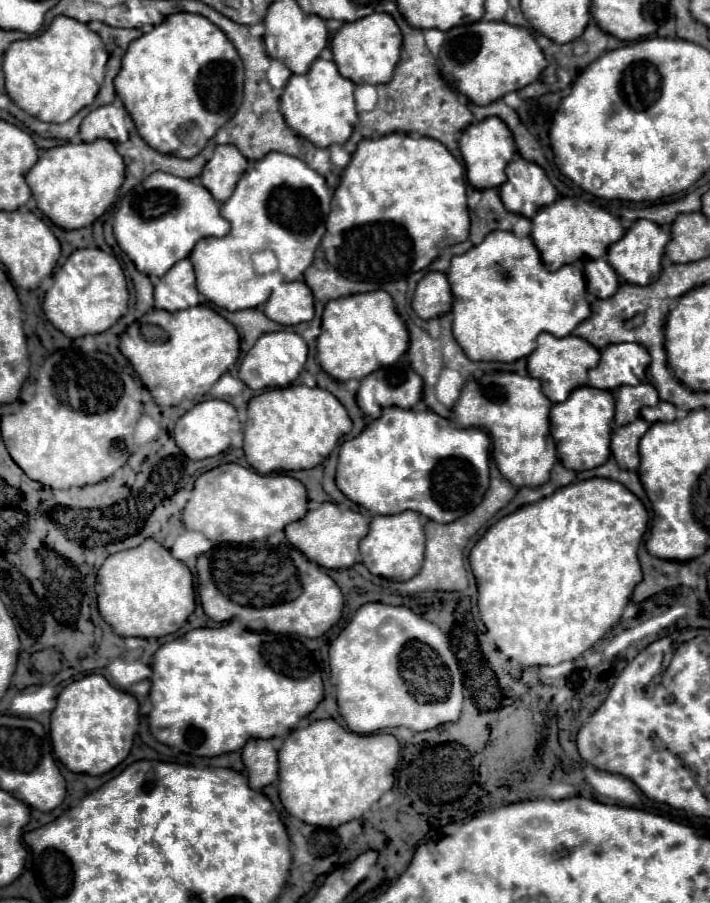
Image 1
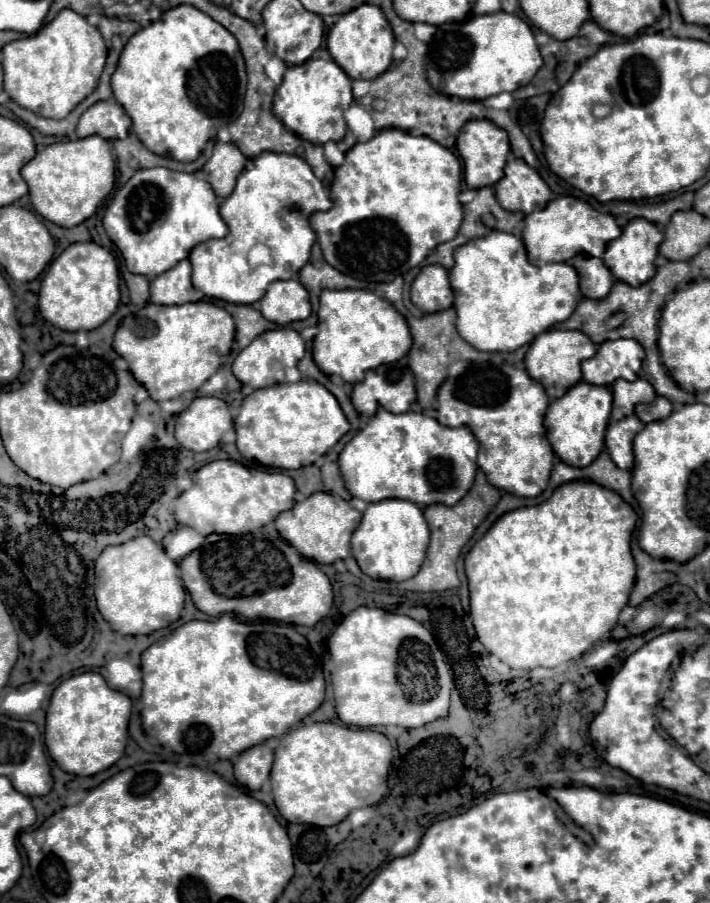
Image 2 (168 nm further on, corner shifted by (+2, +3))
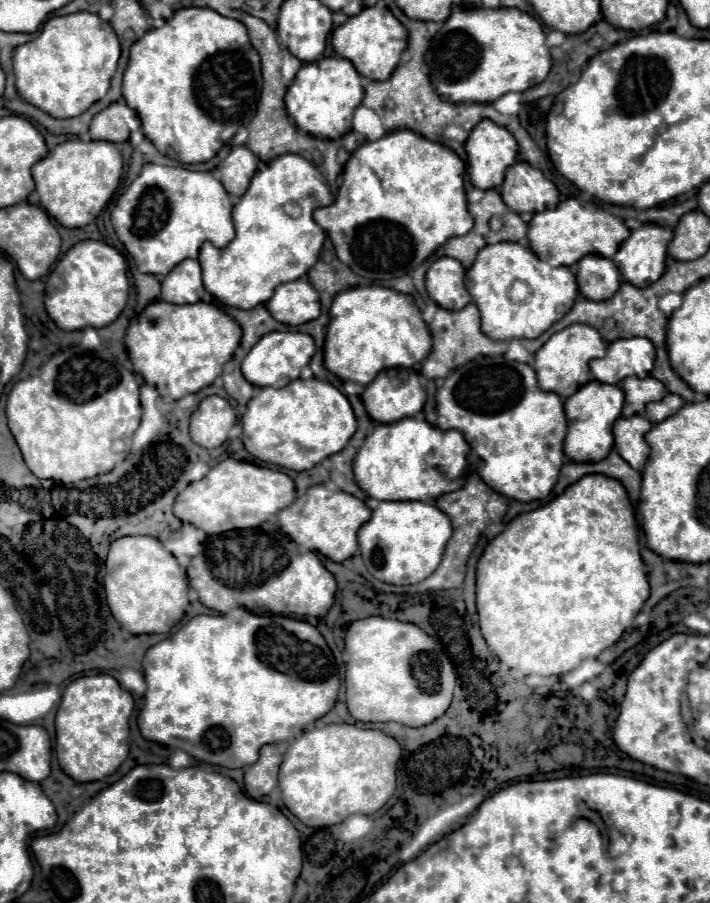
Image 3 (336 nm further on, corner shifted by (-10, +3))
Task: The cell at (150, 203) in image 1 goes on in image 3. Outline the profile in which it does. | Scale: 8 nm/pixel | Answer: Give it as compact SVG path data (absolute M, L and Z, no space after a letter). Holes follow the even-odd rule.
M147 163L139 177L117 199L115 209L111 211L111 223L127 253L137 261L137 269L151 275L167 275L183 259L197 259L199 247L205 241L211 241L215 247L225 247L235 237L229 193L211 173L153 163Z

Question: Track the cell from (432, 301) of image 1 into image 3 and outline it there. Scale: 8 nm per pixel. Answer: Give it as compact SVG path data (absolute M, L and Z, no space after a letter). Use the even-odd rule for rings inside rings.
M439 257L427 271L427 291L435 303L445 309L463 309L471 303L471 295L465 289L465 269L453 257Z

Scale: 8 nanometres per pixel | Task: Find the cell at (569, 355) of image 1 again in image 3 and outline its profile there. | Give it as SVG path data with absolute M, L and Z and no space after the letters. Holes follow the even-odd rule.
M569 325L563 331L549 337L549 341L535 353L535 373L539 373L539 387L543 391L553 391L559 397L571 397L581 385L589 383L591 371L589 361L595 357L605 357L607 343L589 325Z

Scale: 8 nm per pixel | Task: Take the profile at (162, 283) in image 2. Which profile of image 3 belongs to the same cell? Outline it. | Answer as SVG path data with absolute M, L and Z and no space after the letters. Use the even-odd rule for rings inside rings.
M195 259L181 261L161 281L161 297L169 303L210 303L214 299L201 283L201 267Z

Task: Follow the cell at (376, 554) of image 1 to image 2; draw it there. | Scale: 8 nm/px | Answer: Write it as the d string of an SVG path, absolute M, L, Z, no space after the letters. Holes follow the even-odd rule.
M387 499L379 503L369 503L363 513L361 525L355 529L351 537L351 555L357 559L361 571L375 579L387 581L405 581L411 579L423 559L429 543L429 527L425 523L423 511L403 499Z

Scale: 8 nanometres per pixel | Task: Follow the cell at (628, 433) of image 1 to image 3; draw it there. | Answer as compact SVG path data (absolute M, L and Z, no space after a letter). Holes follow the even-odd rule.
M641 415L619 417L613 425L617 453L637 471L643 469L649 457L649 445L645 443L645 433L649 429L651 429L651 423Z

